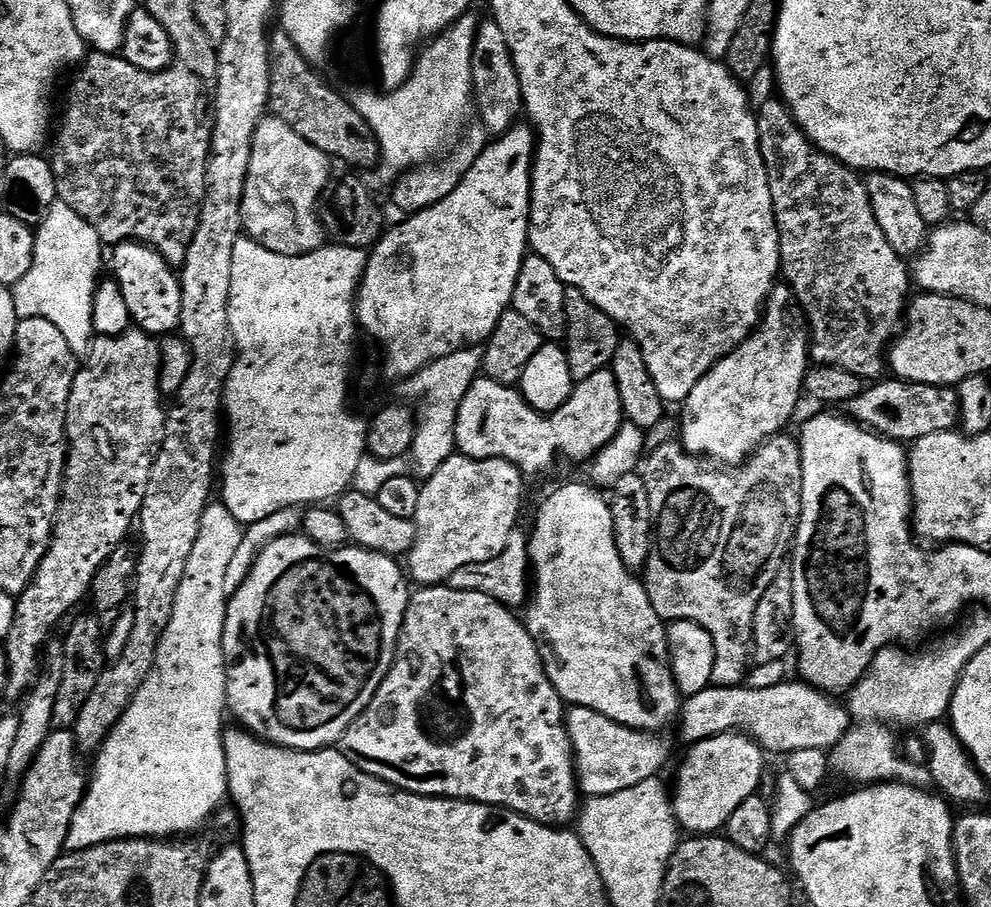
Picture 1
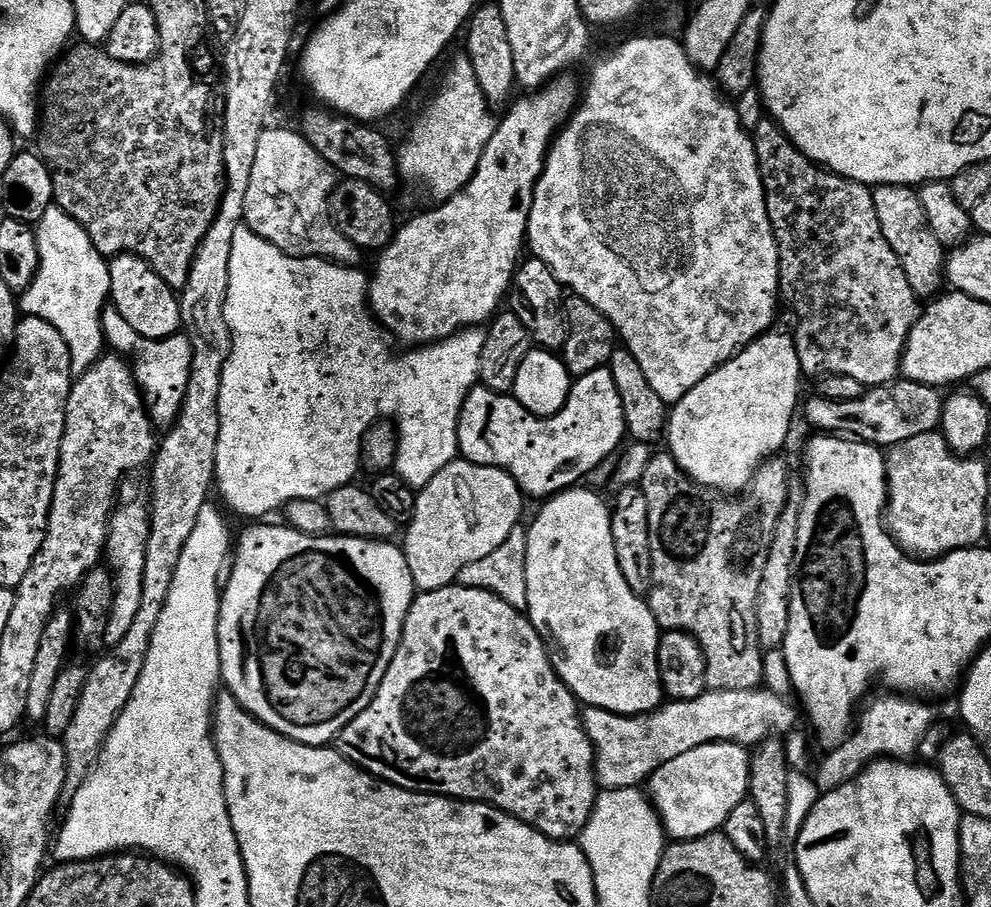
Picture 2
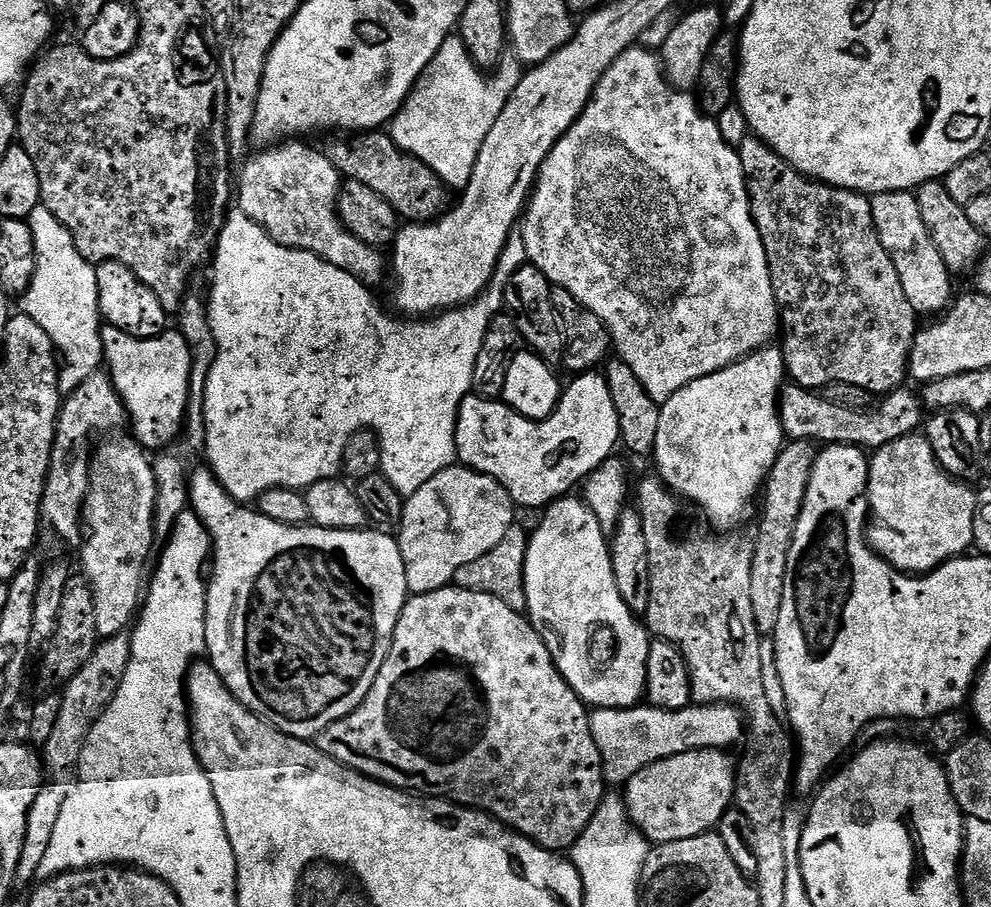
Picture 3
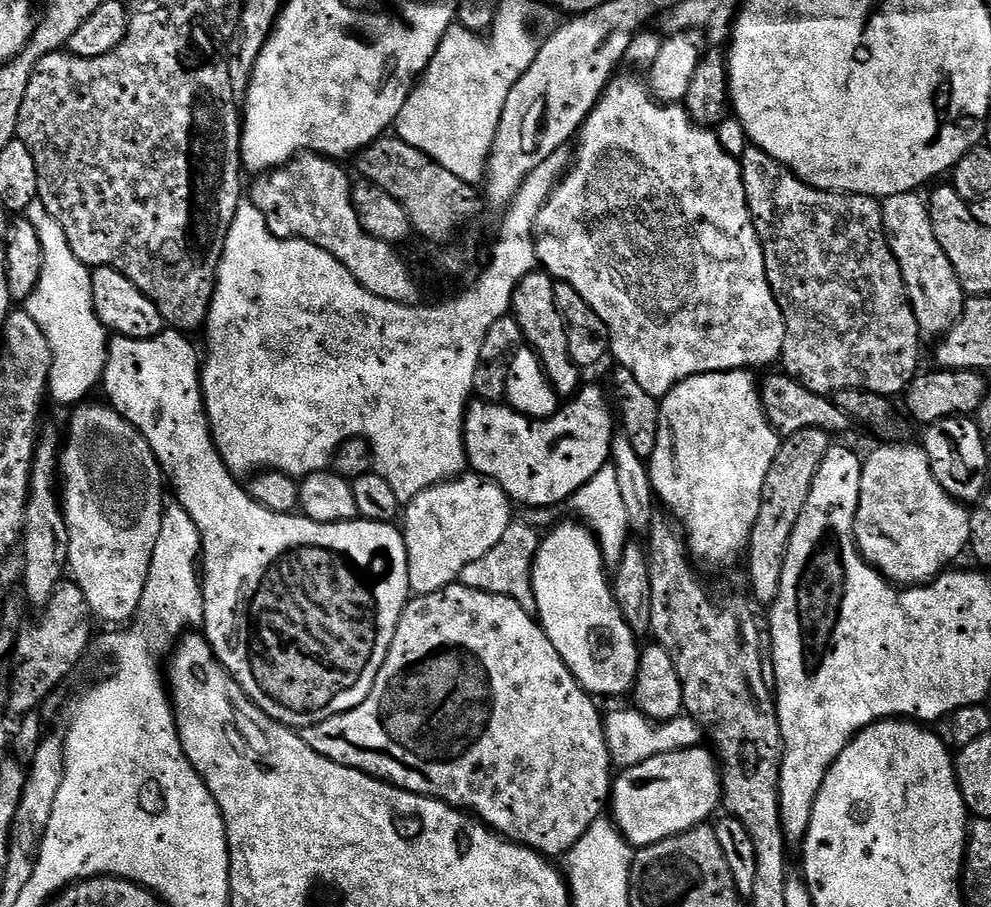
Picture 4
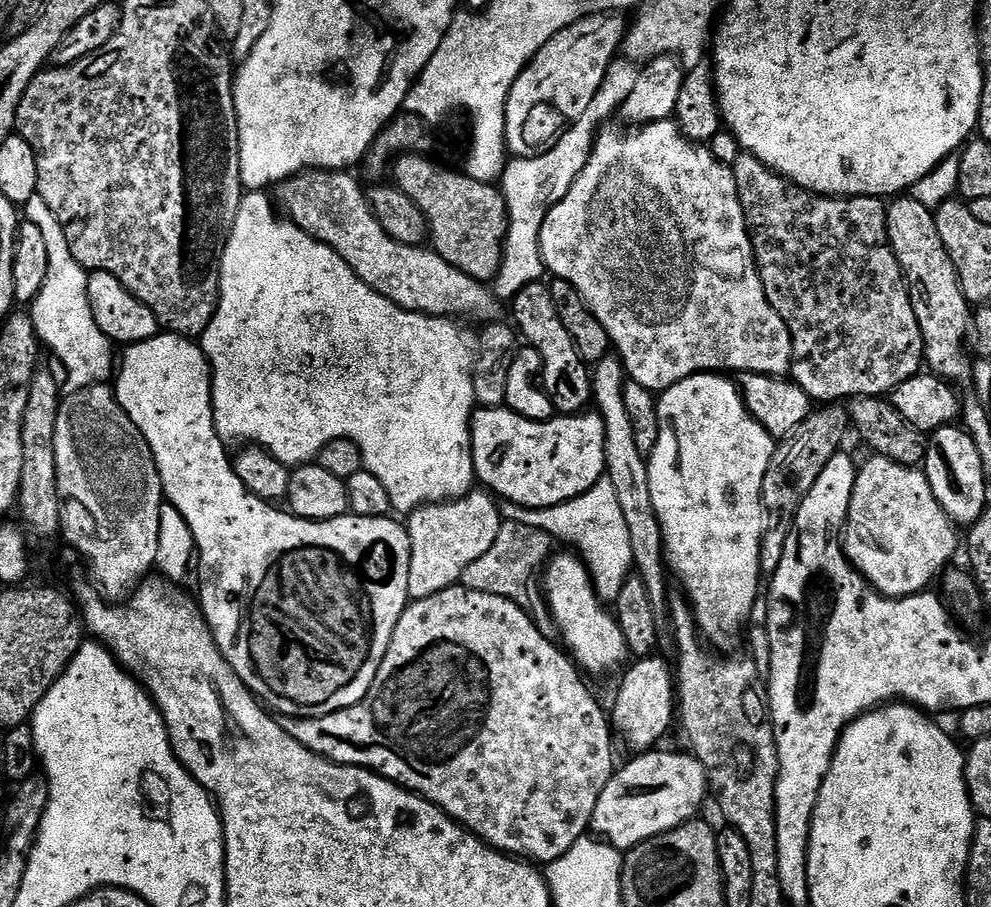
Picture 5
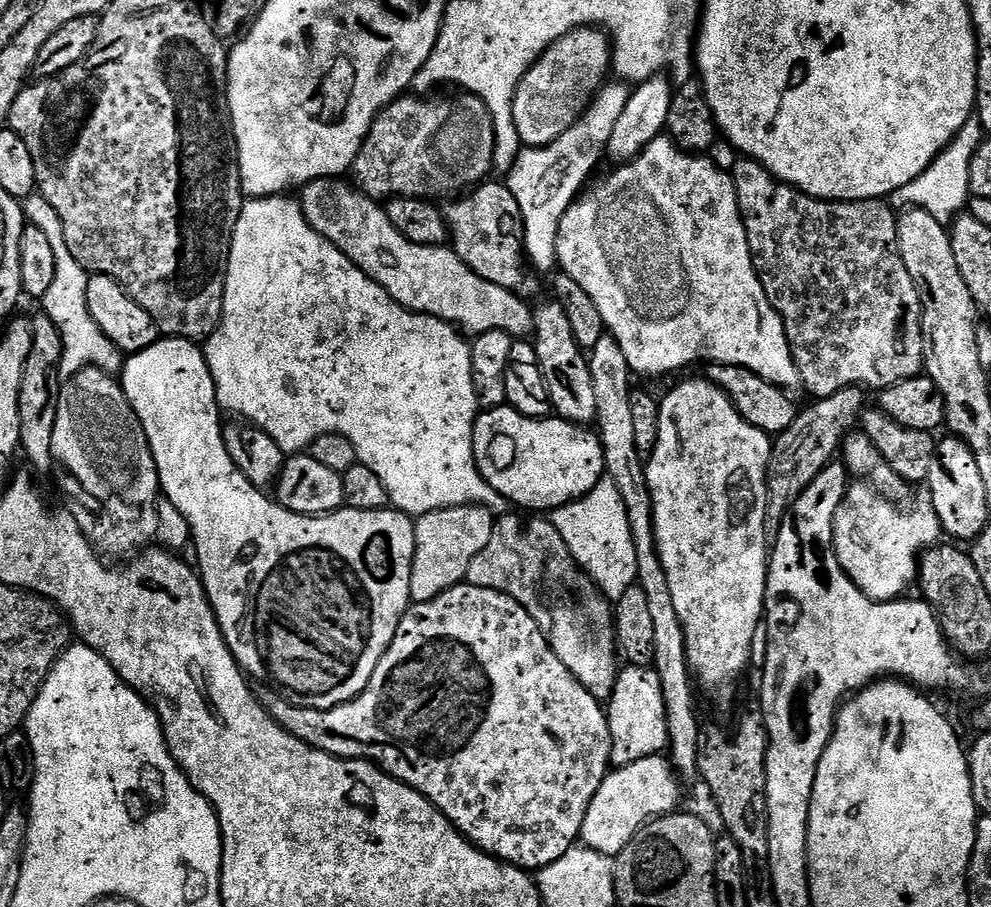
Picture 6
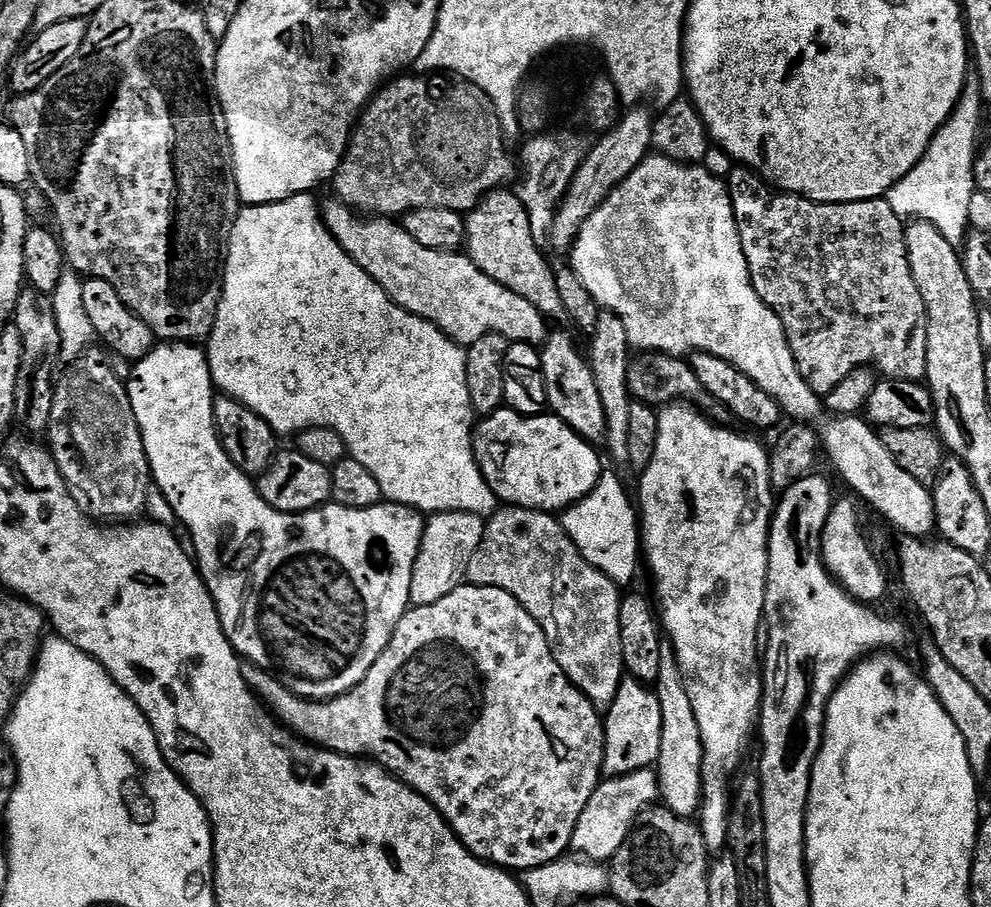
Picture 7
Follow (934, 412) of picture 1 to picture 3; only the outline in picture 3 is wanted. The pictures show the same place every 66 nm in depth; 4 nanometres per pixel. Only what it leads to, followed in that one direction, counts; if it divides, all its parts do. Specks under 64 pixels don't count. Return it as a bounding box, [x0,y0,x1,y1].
[780,382,926,450]

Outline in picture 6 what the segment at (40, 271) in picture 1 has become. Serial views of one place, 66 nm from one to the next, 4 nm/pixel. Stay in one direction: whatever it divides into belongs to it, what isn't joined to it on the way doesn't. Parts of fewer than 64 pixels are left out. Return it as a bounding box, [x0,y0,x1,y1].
[22,194,125,377]

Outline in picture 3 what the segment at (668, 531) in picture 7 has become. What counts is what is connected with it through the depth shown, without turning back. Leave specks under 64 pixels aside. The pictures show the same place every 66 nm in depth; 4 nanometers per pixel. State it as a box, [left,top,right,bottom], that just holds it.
[655,346,786,529]

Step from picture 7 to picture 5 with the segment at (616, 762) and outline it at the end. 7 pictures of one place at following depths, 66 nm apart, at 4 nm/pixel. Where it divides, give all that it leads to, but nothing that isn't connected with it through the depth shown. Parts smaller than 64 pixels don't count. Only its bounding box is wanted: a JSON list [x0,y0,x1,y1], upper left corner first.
[610,654,678,754]

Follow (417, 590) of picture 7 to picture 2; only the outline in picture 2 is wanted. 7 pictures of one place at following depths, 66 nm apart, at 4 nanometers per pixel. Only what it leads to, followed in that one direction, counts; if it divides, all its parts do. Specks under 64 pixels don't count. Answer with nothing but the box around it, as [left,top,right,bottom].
[402,458,524,592]

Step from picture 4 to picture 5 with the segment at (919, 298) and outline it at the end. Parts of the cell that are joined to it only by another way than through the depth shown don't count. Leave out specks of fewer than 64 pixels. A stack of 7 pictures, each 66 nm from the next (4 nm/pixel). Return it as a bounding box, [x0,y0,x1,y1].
[887,194,972,386]

